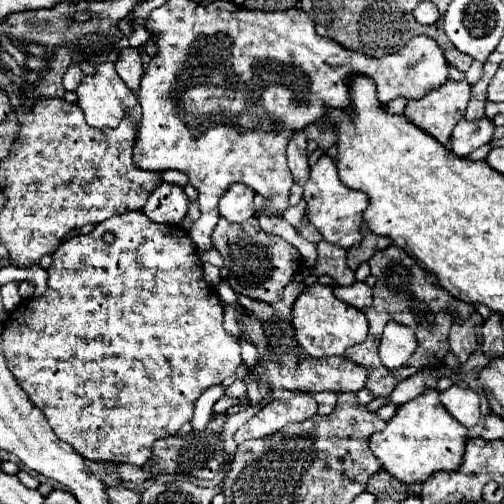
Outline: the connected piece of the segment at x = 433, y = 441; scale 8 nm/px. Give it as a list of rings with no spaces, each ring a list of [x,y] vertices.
[[[429,388],[407,404],[401,404],[395,416],[387,422],[385,430],[375,432],[369,438],[369,448],[389,474],[405,484],[413,484],[423,482],[437,470],[457,470],[463,458],[465,440],[467,428],[451,418],[445,406],[441,406],[439,392]]]

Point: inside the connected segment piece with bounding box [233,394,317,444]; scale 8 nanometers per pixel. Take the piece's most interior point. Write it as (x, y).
(292, 408)

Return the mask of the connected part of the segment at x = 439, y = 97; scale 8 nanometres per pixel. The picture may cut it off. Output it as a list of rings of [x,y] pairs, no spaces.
[[[449,78],[443,86],[429,90],[423,98],[409,100],[405,114],[413,120],[413,124],[445,144],[451,136],[451,130],[465,114],[469,92],[471,86],[467,80],[457,82]]]

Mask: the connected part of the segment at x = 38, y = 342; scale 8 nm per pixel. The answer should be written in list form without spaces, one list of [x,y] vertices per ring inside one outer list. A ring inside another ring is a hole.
[[[129,212],[121,216],[113,216],[101,224],[97,224],[89,234],[79,234],[65,240],[57,252],[53,254],[53,264],[47,270],[49,274],[49,290],[33,300],[23,300],[5,320],[3,326],[3,352],[11,374],[17,384],[25,390],[29,400],[45,414],[49,426],[57,434],[59,440],[75,446],[79,454],[87,460],[105,460],[105,462],[125,462],[141,466],[149,460],[151,446],[155,440],[175,434],[185,422],[193,416],[193,406],[197,398],[215,384],[221,384],[225,378],[233,376],[237,368],[243,364],[241,344],[237,336],[231,336],[223,328],[223,302],[217,292],[205,282],[201,258],[193,246],[193,240],[185,230],[173,224],[155,224],[143,212]],[[113,232],[115,240],[111,244],[103,242],[103,234]]]

